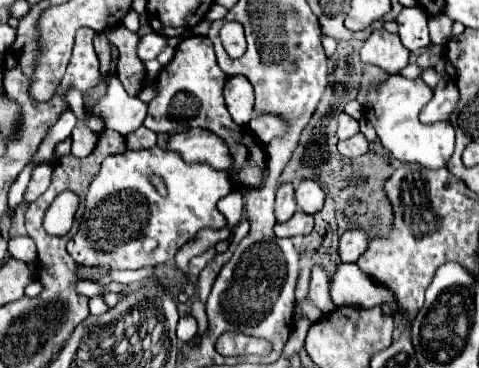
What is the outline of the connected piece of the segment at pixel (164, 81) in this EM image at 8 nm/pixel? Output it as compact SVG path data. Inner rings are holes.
M186 36L182 42L176 46L176 54L168 66L164 66L154 82L156 86L156 96L148 102L148 114L144 126L154 130L154 132L172 132L172 130L186 130L186 128L206 128L220 136L234 158L230 172L230 178L234 184L244 184L244 186L260 186L262 174L266 168L266 156L264 148L254 140L254 148L248 146L248 134L240 126L234 124L230 118L224 98L222 98L222 88L224 82L228 80L226 74L222 74L216 54L212 48L212 42L208 36Z

